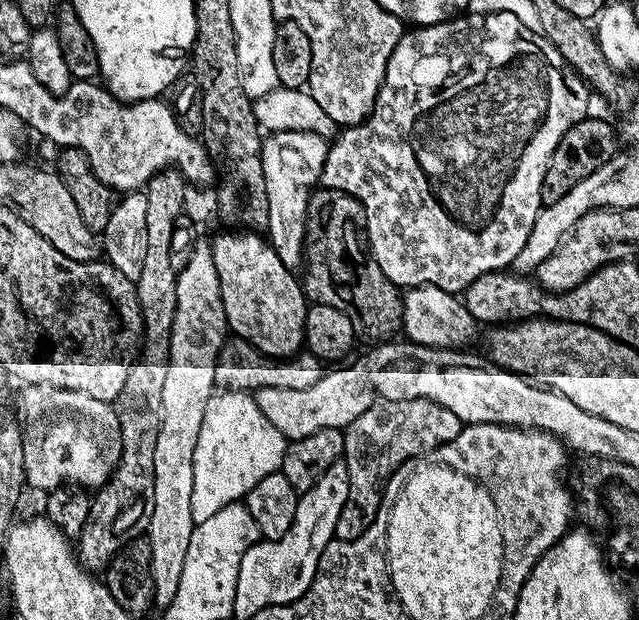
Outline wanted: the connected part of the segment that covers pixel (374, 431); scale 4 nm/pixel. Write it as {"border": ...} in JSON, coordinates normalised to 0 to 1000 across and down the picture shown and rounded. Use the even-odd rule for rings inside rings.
{"border":[[[649,644],[640,647],[593,647],[571,669],[559,669],[552,682],[546,682],[537,694],[537,735],[535,742],[543,752],[546,766],[546,805],[527,837],[524,865],[529,866],[556,866],[556,860],[567,860],[573,852],[576,840],[581,840],[581,831],[587,827],[587,808],[601,813],[603,795],[599,781],[629,753],[635,744],[643,744],[648,737],[673,734],[685,718],[703,715],[715,708],[715,702],[725,694],[725,679],[709,669],[696,656],[678,650],[671,644]]]}

